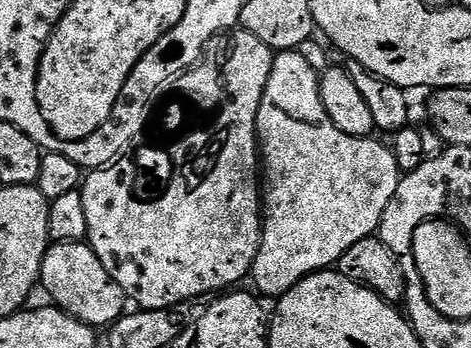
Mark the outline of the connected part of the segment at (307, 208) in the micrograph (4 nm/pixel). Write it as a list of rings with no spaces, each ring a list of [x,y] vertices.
[[[299,50],[281,51],[273,58],[270,69],[270,81],[262,93],[262,105],[258,105],[258,117],[256,118],[256,138],[258,140],[258,155],[262,160],[262,230],[260,232],[260,248],[254,257],[254,265],[250,272],[251,282],[256,282],[255,290],[261,296],[272,295],[279,297],[287,293],[298,281],[302,281],[307,275],[312,275],[316,271],[331,268],[350,249],[350,245],[358,245],[358,241],[375,236],[380,230],[382,213],[386,205],[390,205],[390,197],[394,197],[394,189],[398,189],[401,172],[398,163],[394,161],[394,153],[391,146],[382,144],[376,137],[359,139],[350,137],[326,117],[326,109],[322,105],[320,96],[320,76],[314,69],[310,69],[310,64],[300,55]]]

